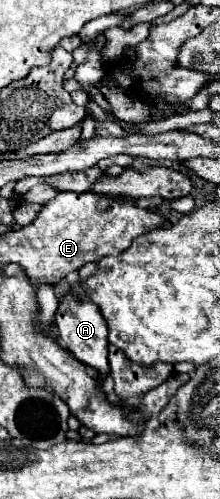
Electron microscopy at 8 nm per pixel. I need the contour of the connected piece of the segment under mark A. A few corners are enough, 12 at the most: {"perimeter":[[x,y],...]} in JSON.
{"perimeter":[[72,293],[56,311],[60,345],[110,375],[108,325]]}

